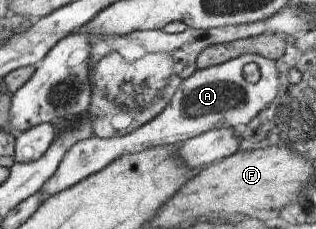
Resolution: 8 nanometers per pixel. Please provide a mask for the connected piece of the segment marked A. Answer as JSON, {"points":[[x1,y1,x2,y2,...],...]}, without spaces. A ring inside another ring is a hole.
{"points":[[244,54,224,62,222,65,194,72,190,78,180,82,181,89,174,94,170,104,166,104,162,113,146,125,137,128,130,134,108,139,93,135,91,138,75,143,65,155,61,165,58,166,57,173,40,190,43,194,43,201,62,190,70,189,92,174,106,169,106,166,124,154,135,154,156,146,182,144,190,138,213,129,235,128,238,124,248,124,252,118,261,114,261,110,266,110,274,98,280,96,284,80,285,75,280,74,276,61,256,54],[248,64,256,64,256,68,260,72,258,82,248,82,244,78,244,66,248,66]]}

